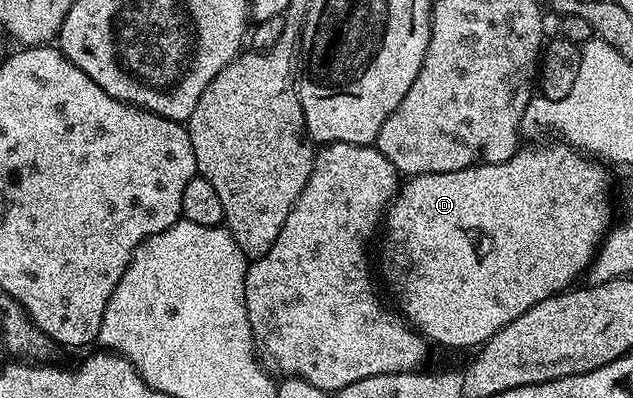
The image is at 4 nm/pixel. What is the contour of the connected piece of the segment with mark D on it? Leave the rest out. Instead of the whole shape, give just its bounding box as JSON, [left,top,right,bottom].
[378,144,613,350]

